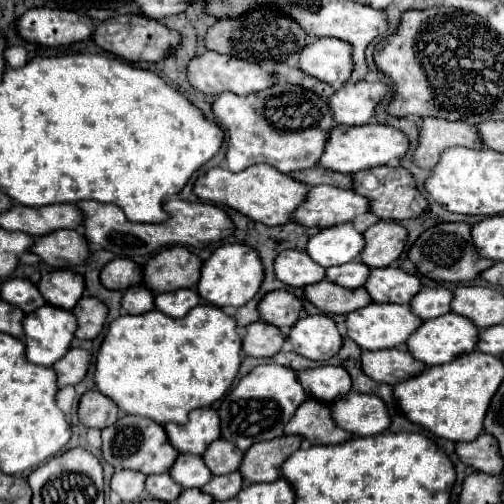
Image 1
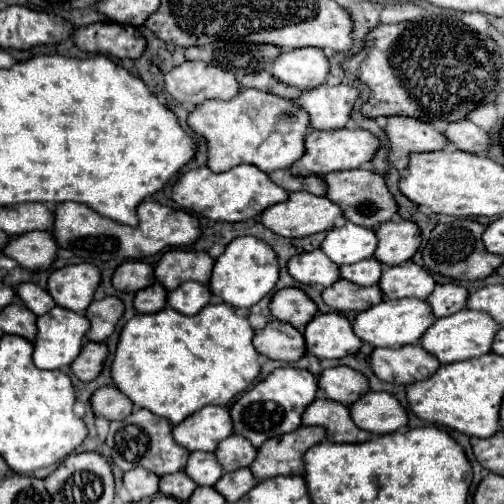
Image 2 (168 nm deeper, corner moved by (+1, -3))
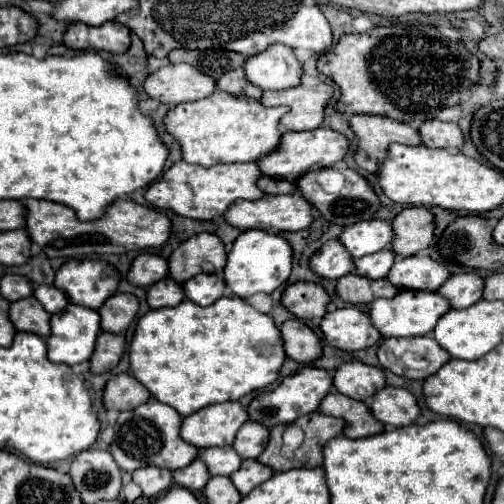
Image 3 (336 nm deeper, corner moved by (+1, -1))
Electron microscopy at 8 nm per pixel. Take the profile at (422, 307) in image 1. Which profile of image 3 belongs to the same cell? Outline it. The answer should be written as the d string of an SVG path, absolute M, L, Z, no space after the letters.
M472 272L450 276L438 290L450 302L450 308L468 308L482 298L484 280Z

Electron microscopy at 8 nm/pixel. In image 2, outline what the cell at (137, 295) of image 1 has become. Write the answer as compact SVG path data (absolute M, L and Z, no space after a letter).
M154 282L152 286L136 292L134 308L136 308L136 312L152 314L152 312L166 308L166 298L168 298L168 292L164 290L164 286L160 282Z

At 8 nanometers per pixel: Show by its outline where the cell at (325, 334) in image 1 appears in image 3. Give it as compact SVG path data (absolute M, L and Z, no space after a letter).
M354 306L326 312L320 322L320 330L330 346L346 352L370 348L380 340L380 332L372 326L368 314Z

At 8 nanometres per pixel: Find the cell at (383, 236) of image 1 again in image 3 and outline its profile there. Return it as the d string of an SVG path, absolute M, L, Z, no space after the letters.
M412 206L392 220L394 240L390 244L396 256L414 256L430 246L434 238L434 216L428 208Z

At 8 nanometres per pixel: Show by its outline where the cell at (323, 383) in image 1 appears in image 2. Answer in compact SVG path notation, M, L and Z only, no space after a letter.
M336 366L336 368L324 370L318 384L328 398L342 402L346 406L360 400L364 392L370 392L368 378L362 372L352 370L348 366Z

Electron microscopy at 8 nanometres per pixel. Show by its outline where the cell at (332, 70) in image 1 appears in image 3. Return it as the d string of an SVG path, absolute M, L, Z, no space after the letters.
M276 44L262 54L246 60L246 78L260 86L262 90L286 90L302 82L302 62L296 58L294 50Z

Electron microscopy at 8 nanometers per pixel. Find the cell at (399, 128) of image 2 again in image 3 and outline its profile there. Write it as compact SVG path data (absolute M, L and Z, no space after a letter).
M352 116L350 128L360 138L358 152L356 152L356 164L372 174L376 174L388 156L388 146L398 144L410 144L420 146L422 136L416 128L388 120L388 116Z

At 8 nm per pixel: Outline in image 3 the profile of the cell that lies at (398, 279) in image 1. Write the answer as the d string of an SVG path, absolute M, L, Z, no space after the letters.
M426 254L398 258L388 272L388 280L398 290L424 290L436 292L448 278L444 264L432 260Z

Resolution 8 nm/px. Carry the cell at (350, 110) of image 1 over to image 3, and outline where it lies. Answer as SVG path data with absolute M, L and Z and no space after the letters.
M320 84L316 88L296 86L278 92L264 92L260 102L264 106L288 106L290 112L284 116L284 122L280 124L284 126L284 130L302 132L316 130L324 124L324 112L330 98L330 86Z

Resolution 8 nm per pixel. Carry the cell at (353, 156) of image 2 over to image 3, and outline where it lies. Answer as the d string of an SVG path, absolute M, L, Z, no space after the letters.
M316 128L310 132L286 132L284 134L284 150L276 150L276 154L268 154L268 158L260 158L260 170L262 174L268 174L272 178L284 178L284 180L298 180L310 170L328 168L336 162L344 160L346 152L350 148L350 142L346 136L332 128Z

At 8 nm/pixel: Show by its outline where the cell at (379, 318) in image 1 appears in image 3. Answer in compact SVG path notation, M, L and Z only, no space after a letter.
M400 290L390 300L374 300L370 304L370 320L380 330L382 338L410 338L410 336L424 336L430 334L442 314L450 310L446 298L440 298L436 292L414 292L414 290Z

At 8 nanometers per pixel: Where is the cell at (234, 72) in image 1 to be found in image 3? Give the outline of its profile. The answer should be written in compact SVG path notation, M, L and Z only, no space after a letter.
M168 64L146 78L144 90L156 100L176 106L212 96L216 80L192 64Z

